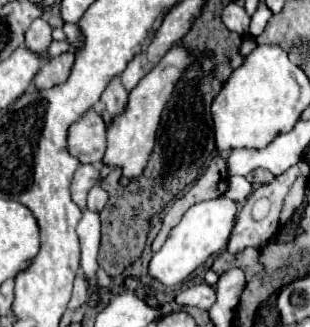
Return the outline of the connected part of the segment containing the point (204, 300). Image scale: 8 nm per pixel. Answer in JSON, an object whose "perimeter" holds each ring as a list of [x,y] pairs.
{"perimeter":[[[199,283],[199,285],[187,287],[185,291],[181,291],[175,297],[175,301],[179,301],[181,305],[193,305],[199,309],[209,309],[215,303],[215,291],[207,283]]]}

